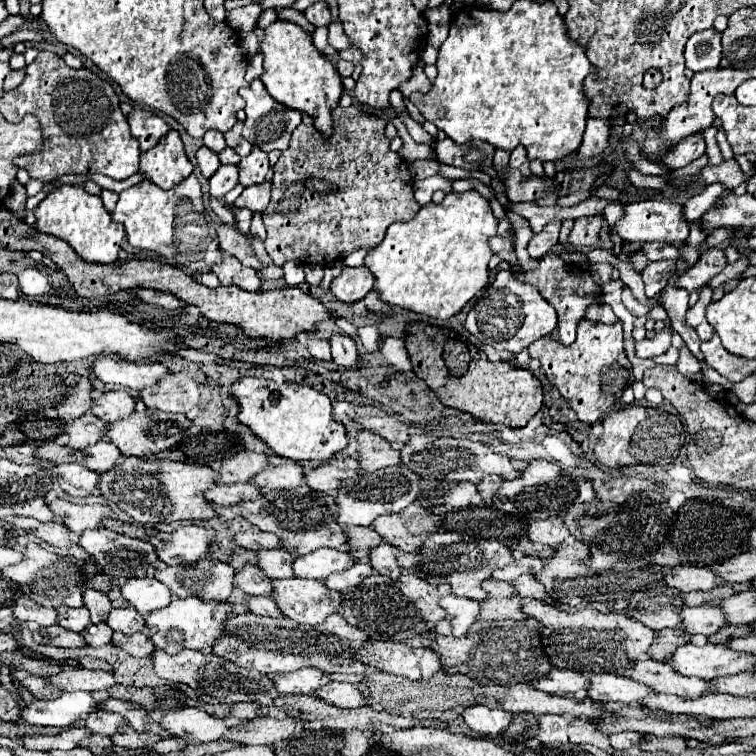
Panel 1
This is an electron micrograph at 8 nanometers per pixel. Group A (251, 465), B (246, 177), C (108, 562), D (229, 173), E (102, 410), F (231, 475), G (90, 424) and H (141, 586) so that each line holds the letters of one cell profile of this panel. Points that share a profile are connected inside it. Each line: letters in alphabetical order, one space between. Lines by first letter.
A F
B
C
D
E
G
H

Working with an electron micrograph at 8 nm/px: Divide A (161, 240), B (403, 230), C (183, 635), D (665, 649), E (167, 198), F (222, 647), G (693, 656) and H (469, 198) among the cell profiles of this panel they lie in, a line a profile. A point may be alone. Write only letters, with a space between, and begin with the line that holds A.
A E
B H
C
D
F
G

